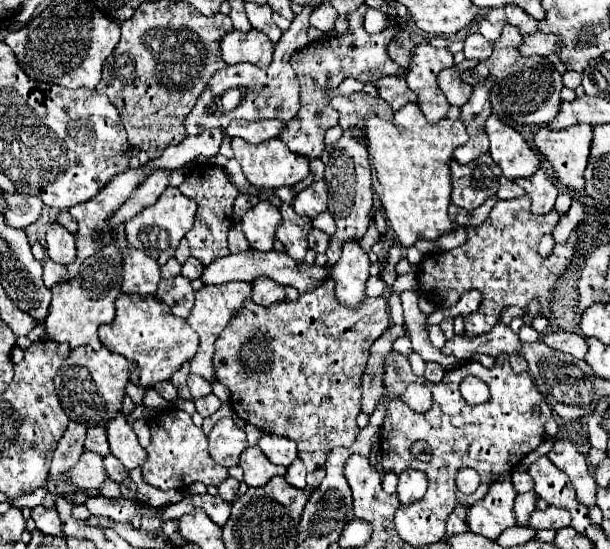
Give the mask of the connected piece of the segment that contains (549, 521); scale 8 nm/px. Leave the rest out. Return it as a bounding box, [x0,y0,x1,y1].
[530,508,572,530]

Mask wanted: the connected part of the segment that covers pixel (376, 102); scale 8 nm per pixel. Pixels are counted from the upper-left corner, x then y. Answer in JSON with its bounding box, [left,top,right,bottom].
[330,92,390,130]

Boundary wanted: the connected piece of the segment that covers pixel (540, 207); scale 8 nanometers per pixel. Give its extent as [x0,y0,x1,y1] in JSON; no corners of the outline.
[516,168,558,214]

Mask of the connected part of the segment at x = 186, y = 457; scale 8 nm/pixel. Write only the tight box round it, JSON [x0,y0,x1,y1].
[142,410,228,490]

